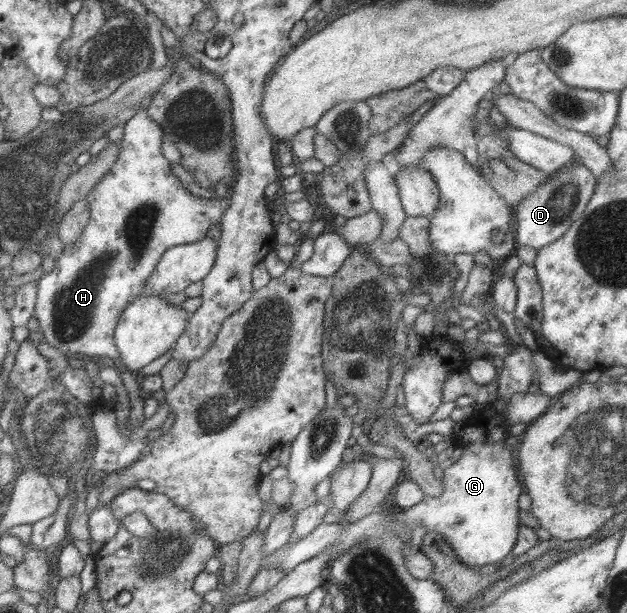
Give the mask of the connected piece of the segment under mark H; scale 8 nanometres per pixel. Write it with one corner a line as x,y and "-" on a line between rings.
139,109
124,123
121,147
112,167
85,196
90,209
89,219
80,236
63,245
62,252
53,260
52,270
37,280
33,316
39,324
43,340
64,356
108,358
117,362
113,332
120,314
134,297
142,294
148,277
158,264
162,253
172,246
196,242
206,236
208,228
220,220
229,203
228,195
205,199
184,189
170,170
170,163
162,156
160,145
163,132

